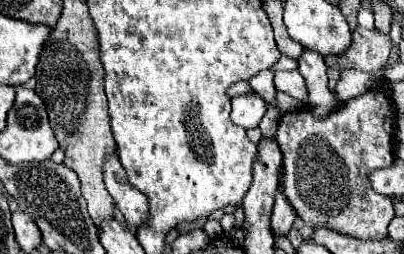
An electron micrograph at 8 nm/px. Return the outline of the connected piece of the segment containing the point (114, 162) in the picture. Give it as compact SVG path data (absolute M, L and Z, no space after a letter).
M116 155L108 157L104 163L104 181L126 223L136 229L144 227L144 221L148 221L148 199L138 189L132 189Z

